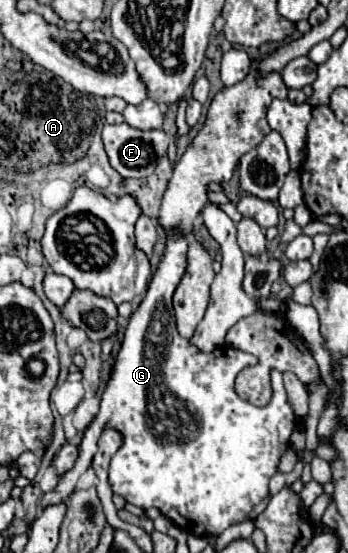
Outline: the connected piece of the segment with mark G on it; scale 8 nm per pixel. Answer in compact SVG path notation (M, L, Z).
M179 227L171 229L159 267L147 285L141 305L131 315L131 321L125 329L121 349L101 397L101 409L95 415L93 423L85 429L79 445L77 463L73 465L73 469L59 477L59 483L51 491L43 493L41 509L63 503L73 493L79 475L83 475L91 465L97 439L105 427L117 429L123 439L123 445L111 459L109 483L113 487L113 493L123 495L127 503L143 509L157 507L185 533L195 533L201 537L217 535L229 525L247 519L247 513L263 497L267 497L269 479L277 473L279 457L289 447L289 435L297 427L297 419L291 405L287 403L283 377L279 371L271 371L271 383L277 385L277 391L273 393L269 405L253 407L237 395L235 377L245 367L257 363L255 355L237 351L233 347L203 353L191 343L191 339L183 339L179 335L173 315L173 291L177 289L177 283L181 283L181 275L185 275L187 249L189 235L181 235Z

